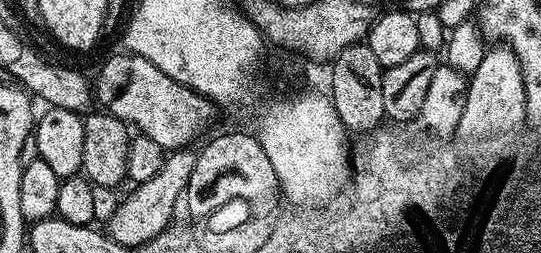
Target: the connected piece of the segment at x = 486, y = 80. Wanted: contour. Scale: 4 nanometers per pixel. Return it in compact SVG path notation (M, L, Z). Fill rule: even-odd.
M492 47L485 52L482 63L478 69L471 73L468 82L468 94L466 103L462 107L459 132L484 133L502 127L515 126L518 121L524 121L524 80L520 74L520 60L514 55L514 51L507 47Z

